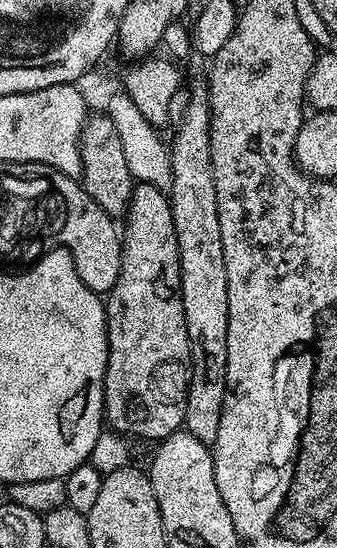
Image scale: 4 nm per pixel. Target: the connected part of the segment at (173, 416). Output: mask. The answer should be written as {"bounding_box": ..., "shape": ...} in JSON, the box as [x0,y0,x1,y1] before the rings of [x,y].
{"bounding_box":[103,182,191,439],"shape":[[[136,182],[125,212],[127,224],[121,227],[121,269],[117,281],[106,296],[107,371],[103,374],[103,410],[110,430],[124,437],[168,439],[184,426],[187,408],[187,382],[191,379],[191,346],[185,329],[183,302],[179,296],[179,250],[173,229],[171,202],[162,190]]]}

